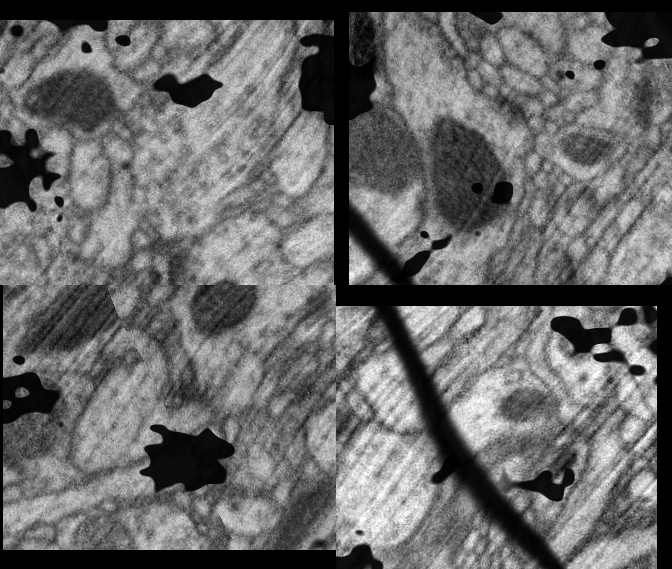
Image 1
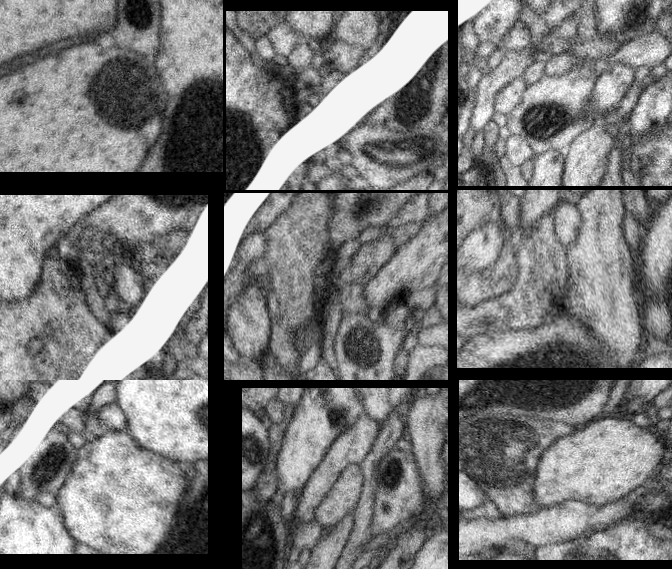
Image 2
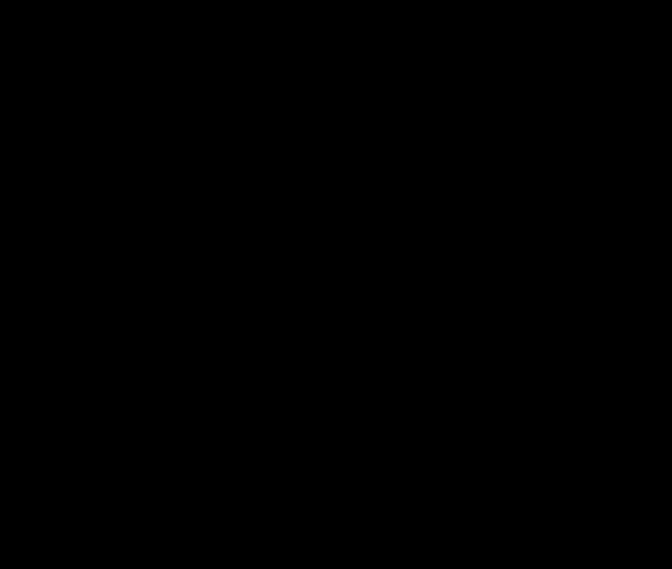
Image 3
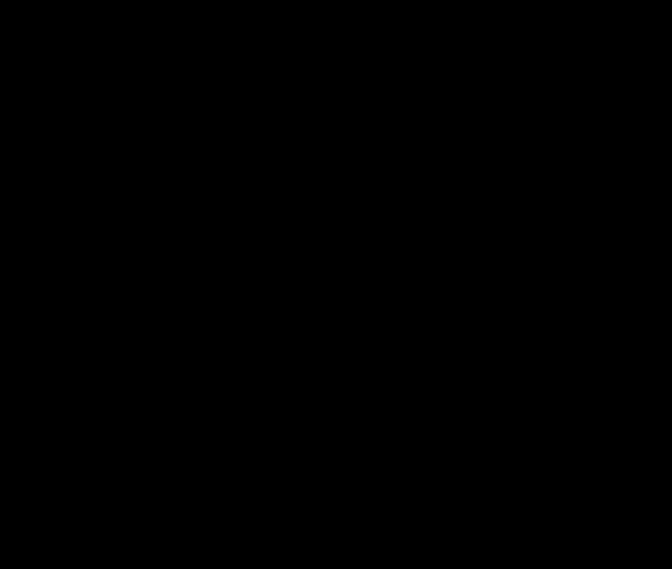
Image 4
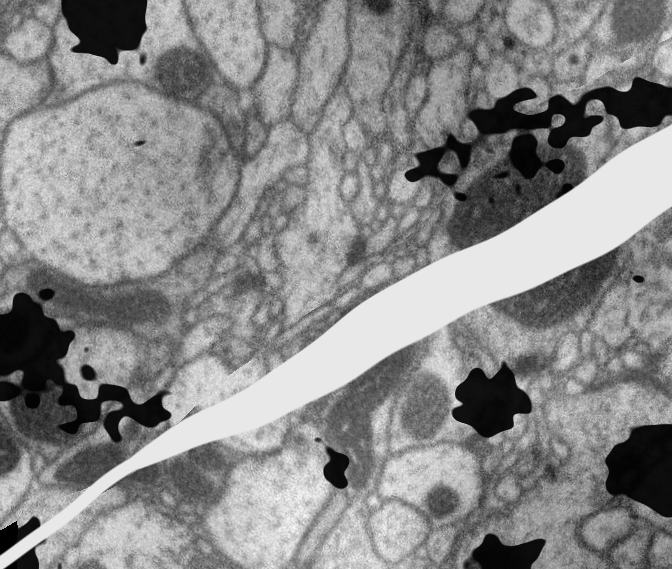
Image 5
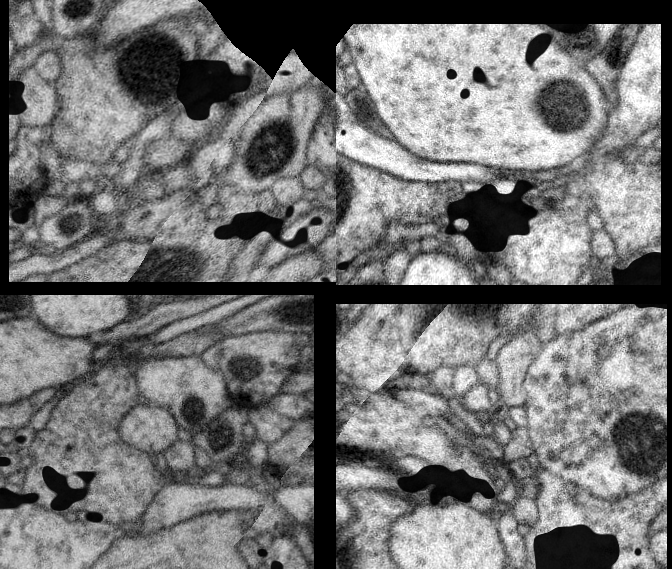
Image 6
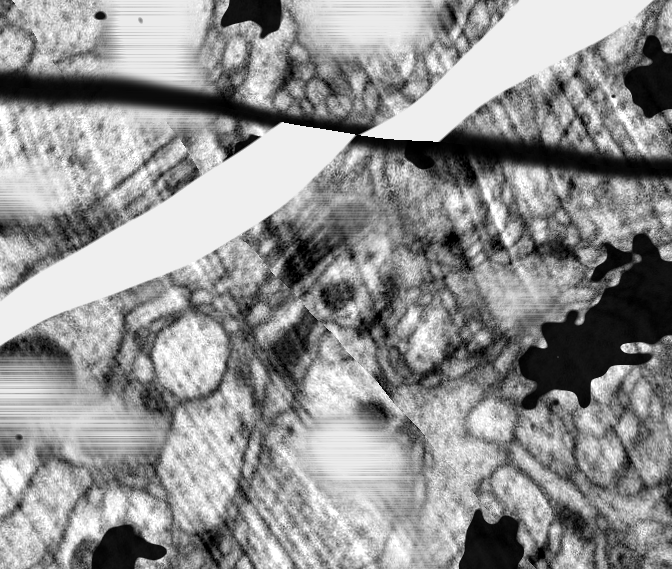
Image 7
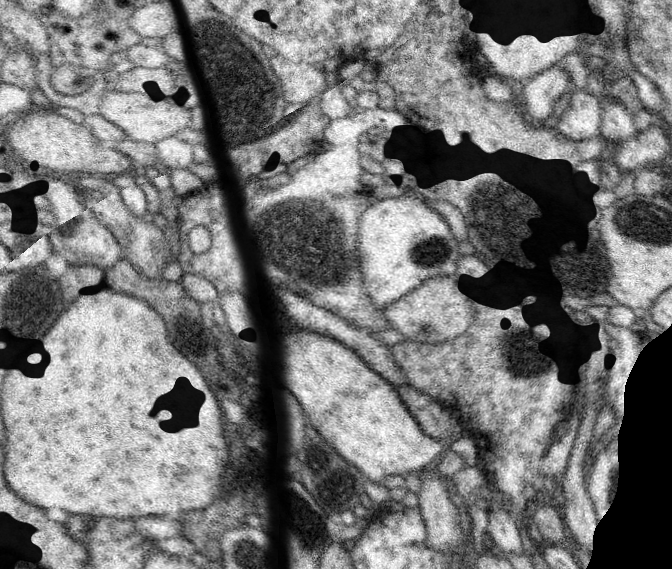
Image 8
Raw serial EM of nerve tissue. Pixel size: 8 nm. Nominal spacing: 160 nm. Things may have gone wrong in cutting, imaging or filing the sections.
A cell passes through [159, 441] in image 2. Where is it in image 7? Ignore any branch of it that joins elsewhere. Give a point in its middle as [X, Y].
[189, 357]

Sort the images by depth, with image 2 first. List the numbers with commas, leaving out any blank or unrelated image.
2, 1, 6, 7, 5, 8

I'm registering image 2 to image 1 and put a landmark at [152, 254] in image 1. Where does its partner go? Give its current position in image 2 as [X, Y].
[654, 275]

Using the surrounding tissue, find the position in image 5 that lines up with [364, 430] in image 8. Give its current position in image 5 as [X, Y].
[278, 508]

